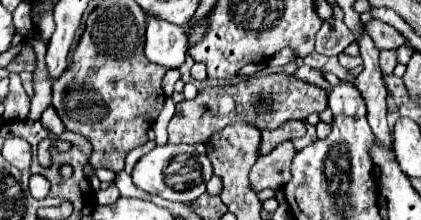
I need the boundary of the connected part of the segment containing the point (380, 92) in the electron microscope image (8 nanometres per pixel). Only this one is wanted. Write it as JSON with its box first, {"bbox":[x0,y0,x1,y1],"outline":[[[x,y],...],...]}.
{"bbox":[354,30,392,144],"outline":[[[366,30],[360,32],[358,46],[360,46],[360,54],[364,60],[364,72],[356,76],[354,84],[360,90],[362,98],[366,100],[368,124],[374,136],[384,144],[390,144],[392,136],[386,126],[386,86],[384,86],[382,70],[378,66],[378,48],[374,46]]]}

